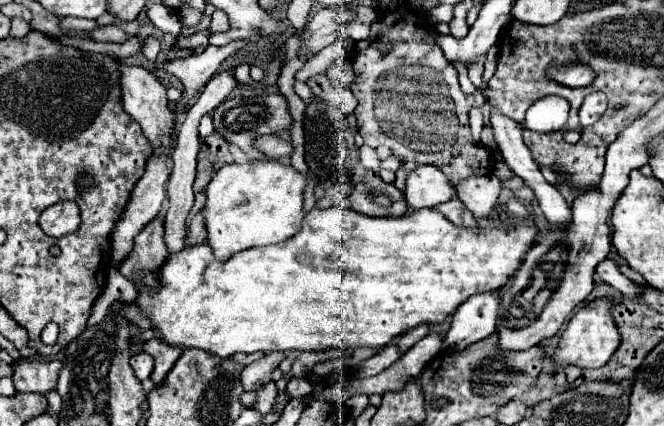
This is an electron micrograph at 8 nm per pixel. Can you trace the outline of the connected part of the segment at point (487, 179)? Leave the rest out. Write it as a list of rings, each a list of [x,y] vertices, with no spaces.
[[[494,174],[478,176],[478,178],[466,178],[454,184],[456,196],[464,202],[464,206],[474,214],[474,218],[486,218],[490,216],[498,194],[502,186],[498,184],[498,178]]]

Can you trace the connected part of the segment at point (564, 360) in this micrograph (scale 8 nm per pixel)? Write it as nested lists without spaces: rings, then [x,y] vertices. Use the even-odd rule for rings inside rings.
[[[598,298],[592,300],[590,304],[582,306],[568,322],[566,330],[560,336],[558,348],[552,354],[552,362],[554,362],[554,372],[566,370],[568,366],[578,366],[578,368],[602,368],[608,358],[616,352],[618,344],[620,344],[620,334],[618,328],[612,320],[612,316],[608,314],[612,308],[612,300],[610,298]]]

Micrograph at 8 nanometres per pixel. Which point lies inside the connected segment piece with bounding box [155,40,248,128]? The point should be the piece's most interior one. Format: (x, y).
(194, 71)

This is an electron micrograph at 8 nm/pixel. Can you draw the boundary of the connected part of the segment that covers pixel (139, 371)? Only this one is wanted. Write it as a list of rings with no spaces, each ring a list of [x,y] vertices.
[[[138,352],[138,354],[132,356],[132,370],[134,370],[134,376],[136,376],[138,380],[146,380],[146,378],[150,378],[152,368],[154,368],[154,360],[152,360],[150,354],[146,354],[146,352]]]

